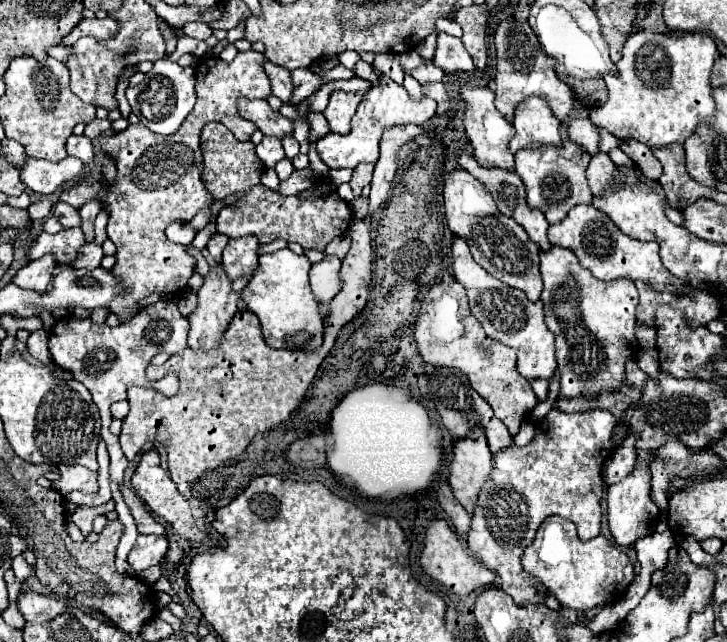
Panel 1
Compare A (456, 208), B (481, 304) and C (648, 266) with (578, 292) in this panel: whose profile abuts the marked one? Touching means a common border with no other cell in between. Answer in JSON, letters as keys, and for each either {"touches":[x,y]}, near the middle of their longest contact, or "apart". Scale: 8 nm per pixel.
{"A":{"touches":[540,276]},"B":{"touches":[551,333]},"C":{"touches":[589,269]}}

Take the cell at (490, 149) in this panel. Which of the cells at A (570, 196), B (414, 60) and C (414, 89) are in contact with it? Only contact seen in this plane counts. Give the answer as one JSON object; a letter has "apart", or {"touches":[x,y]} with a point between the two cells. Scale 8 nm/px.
{"A":{"touches":[513,161]},"B":"apart","C":"apart"}

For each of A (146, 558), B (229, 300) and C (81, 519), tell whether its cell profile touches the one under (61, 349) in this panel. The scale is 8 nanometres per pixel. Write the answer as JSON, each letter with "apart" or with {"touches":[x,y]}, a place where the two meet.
{"A":{"touches":[128,554]},"B":{"touches":[188,331]},"C":{"touches":[115,502]}}

